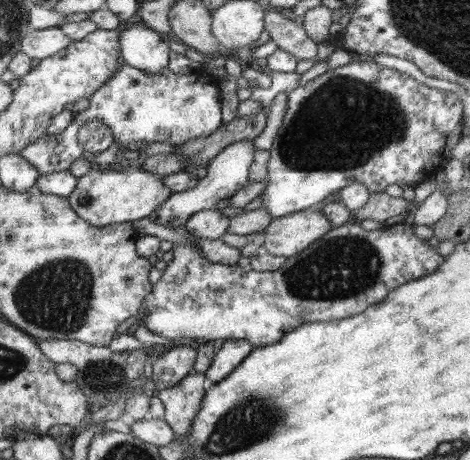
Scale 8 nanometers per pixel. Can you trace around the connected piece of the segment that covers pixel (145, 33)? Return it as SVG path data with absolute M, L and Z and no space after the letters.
M138 22L122 27L118 39L122 58L128 65L149 74L161 74L166 70L170 48L158 32Z

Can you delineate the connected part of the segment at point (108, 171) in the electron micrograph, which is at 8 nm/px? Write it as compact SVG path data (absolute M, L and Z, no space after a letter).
M135 164L120 169L94 167L86 176L78 179L79 183L67 199L74 212L94 226L105 227L126 221L130 223L152 215L172 194L162 178Z

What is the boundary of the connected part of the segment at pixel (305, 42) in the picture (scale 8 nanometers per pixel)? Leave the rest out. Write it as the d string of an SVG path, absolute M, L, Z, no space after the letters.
M274 8L266 9L266 31L277 48L285 50L300 60L316 58L318 43L310 39L297 21L288 20Z

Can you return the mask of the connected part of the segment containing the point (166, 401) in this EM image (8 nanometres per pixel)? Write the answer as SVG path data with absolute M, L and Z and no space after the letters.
M192 372L178 384L156 391L165 408L165 415L162 418L172 427L178 442L184 442L192 432L191 422L200 410L205 396L204 377Z

